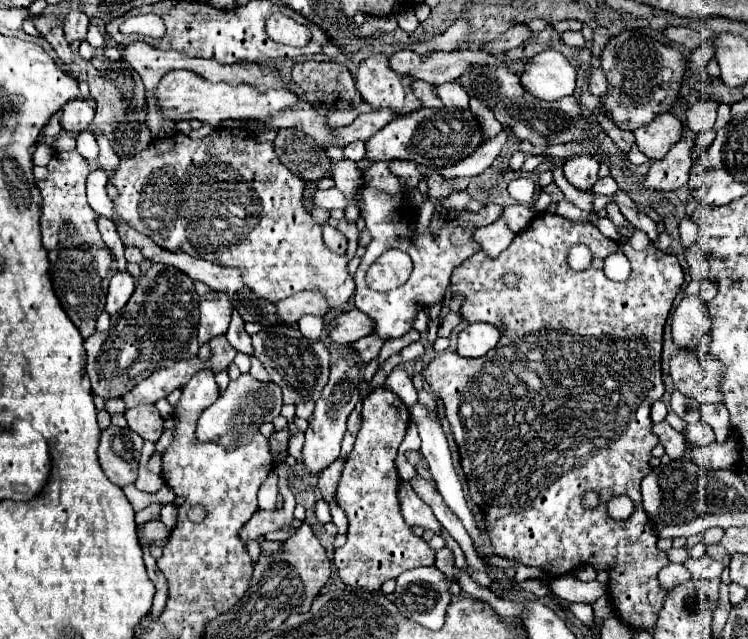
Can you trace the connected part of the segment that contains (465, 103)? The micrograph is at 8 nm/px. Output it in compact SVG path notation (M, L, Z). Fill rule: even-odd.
M447 82L437 86L439 98L447 108L469 108L469 96L463 92L463 88L455 82Z

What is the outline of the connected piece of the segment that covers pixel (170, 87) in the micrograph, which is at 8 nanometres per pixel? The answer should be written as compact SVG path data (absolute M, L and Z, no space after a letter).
M173 70L165 74L155 88L155 100L157 106L163 112L163 118L171 122L179 120L199 120L211 128L219 128L223 120L265 120L273 112L281 112L287 108L293 108L297 104L297 96L283 92L283 90L269 90L265 94L259 94L255 88L247 84L231 86L227 82L211 84L203 80L201 76L189 72L189 70Z

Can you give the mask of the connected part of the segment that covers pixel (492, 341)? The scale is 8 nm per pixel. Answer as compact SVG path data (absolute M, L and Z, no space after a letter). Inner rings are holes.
M475 322L469 324L461 334L459 334L459 346L457 354L463 358L481 358L485 356L495 344L499 342L501 334L495 326L485 324L485 322Z

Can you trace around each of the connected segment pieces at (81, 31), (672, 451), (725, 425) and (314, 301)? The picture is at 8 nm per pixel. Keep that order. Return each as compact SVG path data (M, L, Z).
M81 8L69 12L63 20L63 30L67 36L67 42L83 42L85 34L87 34L87 26L89 26L89 18L81 12Z
M659 422L659 424L653 424L653 434L659 438L659 442L663 444L667 456L671 460L679 460L685 452L687 452L687 446L685 446L685 438L683 434L675 432L673 428L667 426L667 422Z
M704 404L700 408L701 420L709 424L715 433L716 441L723 442L730 433L729 412L724 404Z
M299 292L295 296L289 296L275 304L279 318L283 318L287 324L295 324L305 314L313 316L325 316L331 312L325 296L319 296L319 292Z

